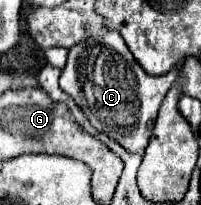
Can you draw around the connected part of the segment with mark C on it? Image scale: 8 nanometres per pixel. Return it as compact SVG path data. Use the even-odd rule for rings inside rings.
M107 32L101 38L87 38L69 50L59 86L75 100L95 130L119 142L127 152L143 154L151 138L159 106L177 76L177 68L171 68L163 76L147 74L129 52L123 36L119 32Z

